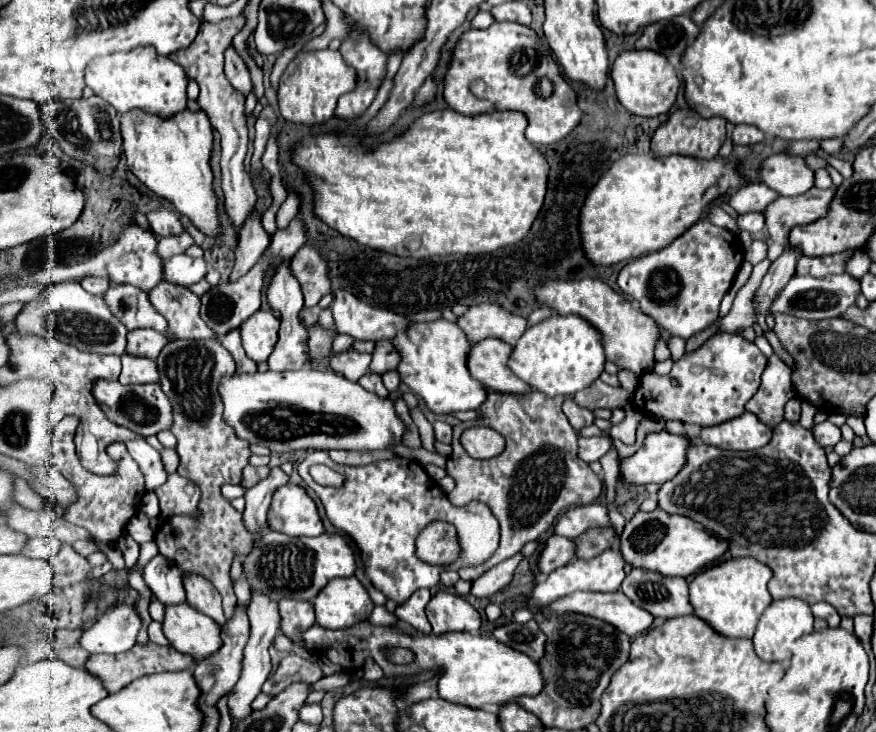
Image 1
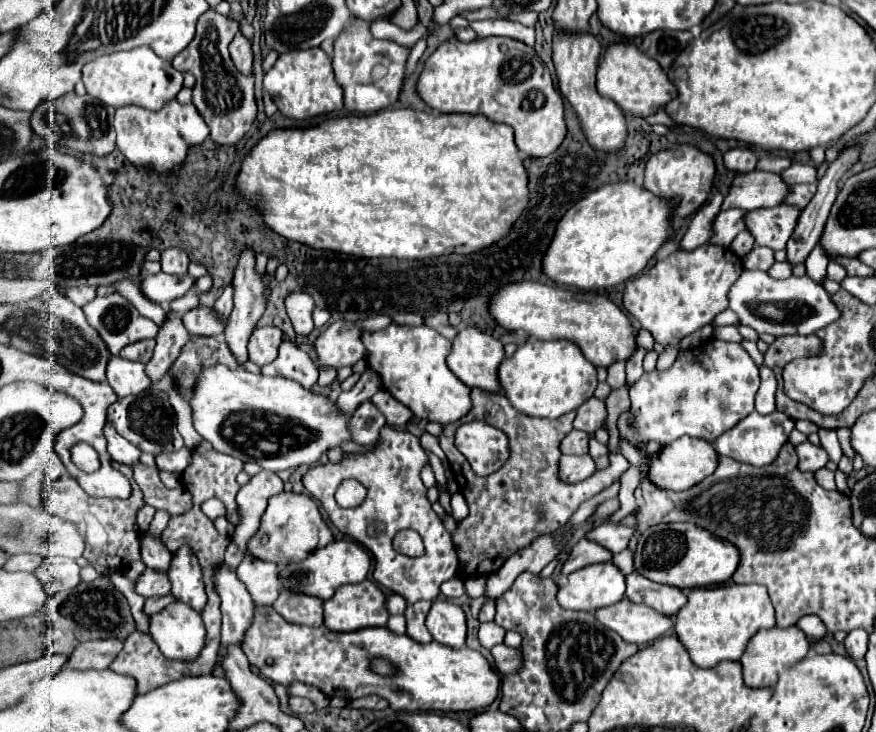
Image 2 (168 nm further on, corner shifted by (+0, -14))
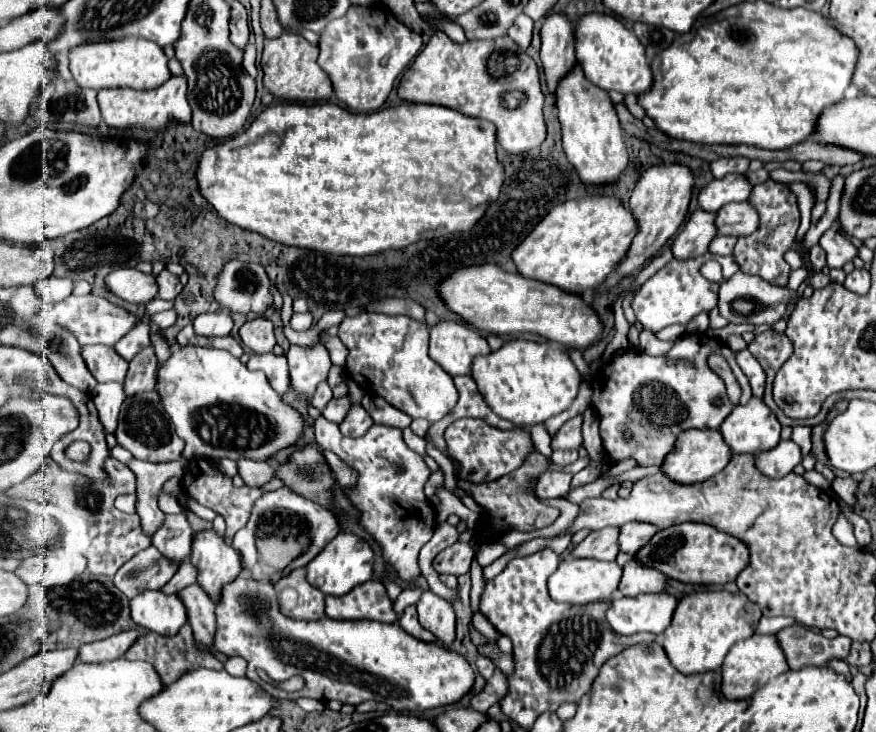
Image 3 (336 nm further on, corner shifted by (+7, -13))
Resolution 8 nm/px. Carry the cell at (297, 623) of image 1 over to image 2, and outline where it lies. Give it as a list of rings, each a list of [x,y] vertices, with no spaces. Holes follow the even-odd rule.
[[[280,590],[280,596],[274,602],[274,610],[294,624],[320,626],[324,620],[322,600],[308,594],[296,594],[294,590]]]

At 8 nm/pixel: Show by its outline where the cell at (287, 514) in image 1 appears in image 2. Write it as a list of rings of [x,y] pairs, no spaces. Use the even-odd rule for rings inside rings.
[[[282,492],[282,494],[270,498],[268,508],[262,514],[258,534],[254,534],[248,540],[246,552],[256,554],[260,558],[266,558],[268,562],[286,564],[286,562],[300,562],[300,560],[308,558],[308,554],[312,554],[312,550],[324,548],[332,540],[334,538],[332,538],[332,532],[330,532],[326,520],[322,518],[316,502],[308,494]],[[262,534],[268,536],[266,544],[262,544]]]

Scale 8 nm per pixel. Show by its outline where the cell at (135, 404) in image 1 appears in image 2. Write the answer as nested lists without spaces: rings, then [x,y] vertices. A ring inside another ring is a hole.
[[[148,388],[140,392],[138,396],[122,398],[122,402],[114,402],[108,408],[108,420],[114,424],[116,432],[124,436],[128,442],[132,442],[142,452],[150,452],[158,456],[160,452],[176,452],[184,446],[182,436],[176,430],[176,418],[174,408],[168,402],[168,394],[156,388]]]

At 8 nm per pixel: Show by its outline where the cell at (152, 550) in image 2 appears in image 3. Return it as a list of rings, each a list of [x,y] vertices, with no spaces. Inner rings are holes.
[[[183,455],[177,461],[167,463],[133,459],[129,463],[129,469],[135,473],[137,479],[137,515],[141,517],[141,531],[147,537],[153,537],[153,533],[161,527],[165,519],[165,515],[157,507],[157,493],[167,479],[187,471],[187,459]]]

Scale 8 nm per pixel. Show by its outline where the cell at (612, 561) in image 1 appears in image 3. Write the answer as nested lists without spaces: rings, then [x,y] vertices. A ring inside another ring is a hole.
[[[565,559],[559,563],[557,571],[549,577],[549,595],[557,603],[571,603],[571,605],[609,601],[617,591],[619,581],[621,581],[621,567],[615,561]]]

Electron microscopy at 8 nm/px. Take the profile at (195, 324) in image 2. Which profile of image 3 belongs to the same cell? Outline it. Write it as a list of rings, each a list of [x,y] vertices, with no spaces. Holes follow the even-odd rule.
[[[169,309],[169,311],[163,311],[163,313],[155,313],[153,315],[153,321],[157,323],[157,325],[161,325],[161,327],[171,327],[171,325],[175,325],[175,321],[177,321],[177,311],[175,309]]]

